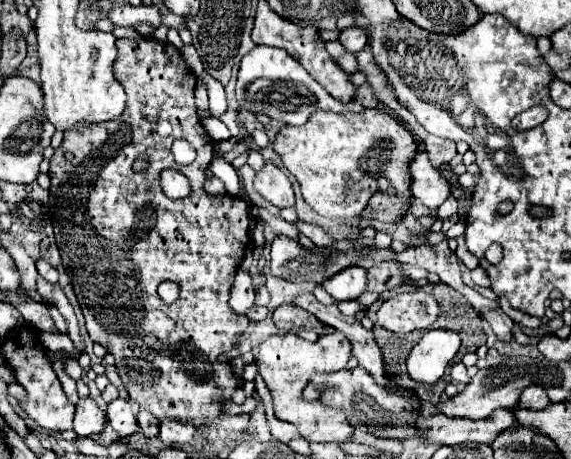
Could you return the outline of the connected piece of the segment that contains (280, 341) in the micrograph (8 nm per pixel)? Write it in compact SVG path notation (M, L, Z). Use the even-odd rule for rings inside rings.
M280 333L260 343L256 353L258 373L266 381L274 399L274 413L278 419L296 423L300 433L308 441L330 441L330 443L346 443L352 435L352 425L346 421L340 409L330 409L320 405L320 401L306 403L302 399L302 391L310 381L310 375L316 371L338 371L344 369L350 359L350 341L342 337L342 333L320 335L314 343L302 341L294 333Z

